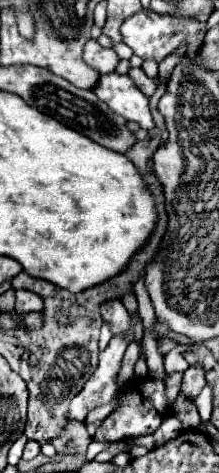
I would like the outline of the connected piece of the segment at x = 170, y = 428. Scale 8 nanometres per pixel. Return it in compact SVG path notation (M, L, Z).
M171 415L167 417L153 434L135 439L135 445L143 445L151 450L164 445L169 440L175 439L183 431L184 427L182 423L175 417L175 415Z

